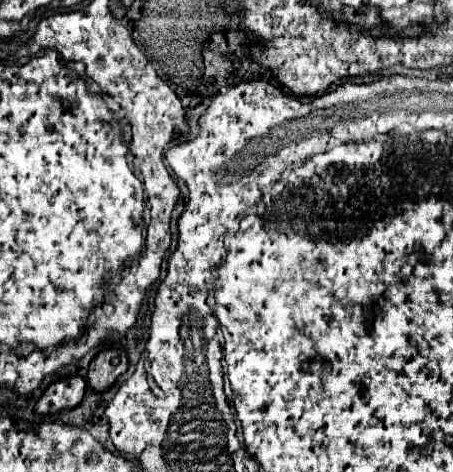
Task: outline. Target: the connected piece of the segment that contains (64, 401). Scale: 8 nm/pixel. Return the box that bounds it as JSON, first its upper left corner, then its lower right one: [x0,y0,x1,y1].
[35,376,87,414]

